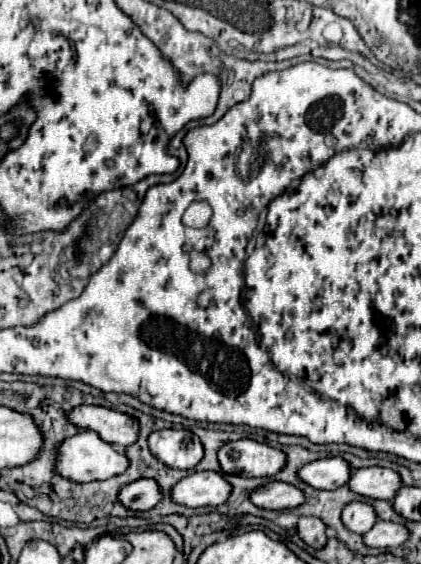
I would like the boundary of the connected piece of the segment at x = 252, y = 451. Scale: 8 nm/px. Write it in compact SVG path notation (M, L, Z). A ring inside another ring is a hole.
M253 439L229 441L219 449L219 463L225 473L241 477L273 477L285 467L285 453Z

